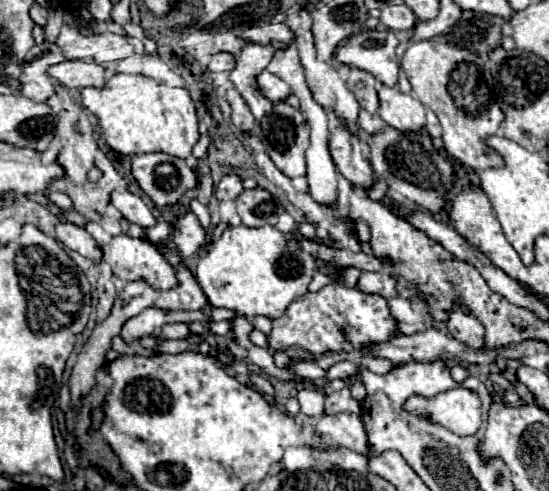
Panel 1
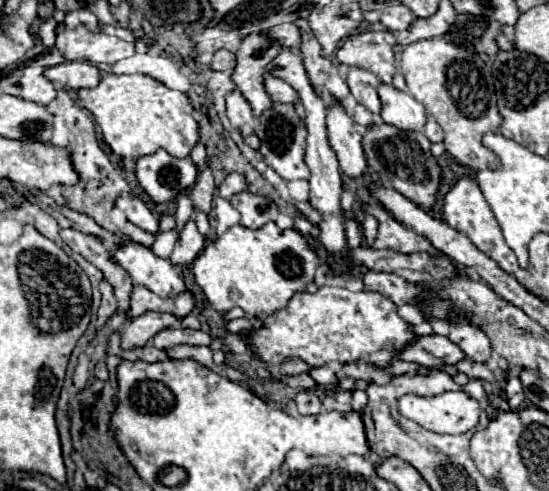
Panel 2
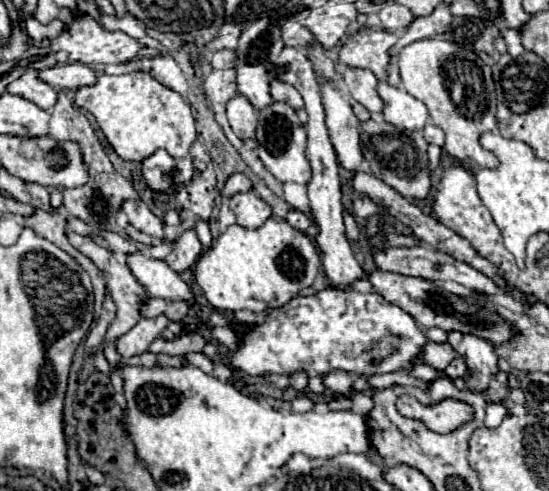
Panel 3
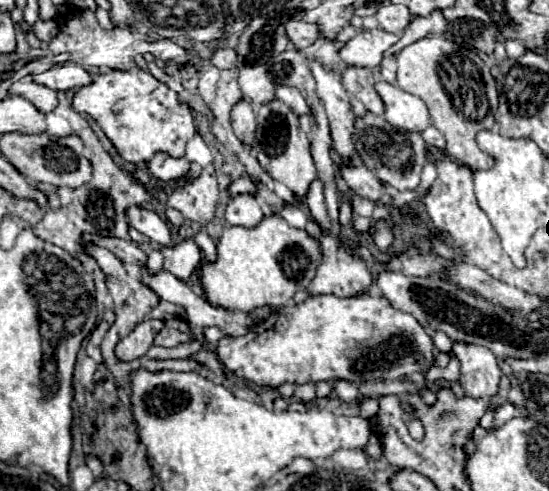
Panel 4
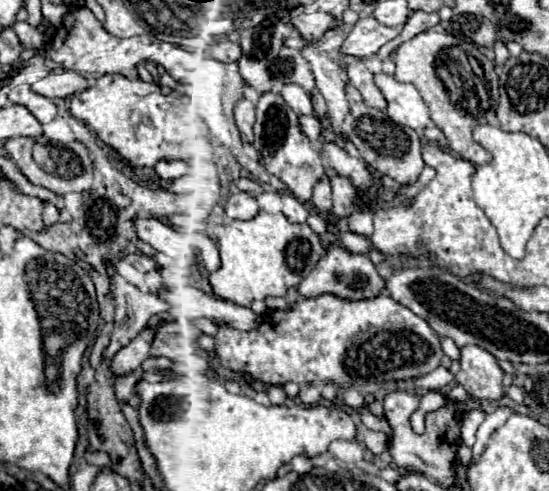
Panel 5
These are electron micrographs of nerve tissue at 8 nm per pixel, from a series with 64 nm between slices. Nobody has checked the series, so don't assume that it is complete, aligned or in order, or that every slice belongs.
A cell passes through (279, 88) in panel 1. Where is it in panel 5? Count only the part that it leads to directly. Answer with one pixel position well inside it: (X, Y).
(299, 102)

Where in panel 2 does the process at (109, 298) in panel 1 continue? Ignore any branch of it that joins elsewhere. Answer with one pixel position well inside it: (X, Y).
(109, 306)

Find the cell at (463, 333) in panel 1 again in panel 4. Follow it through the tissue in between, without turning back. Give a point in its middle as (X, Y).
(481, 374)

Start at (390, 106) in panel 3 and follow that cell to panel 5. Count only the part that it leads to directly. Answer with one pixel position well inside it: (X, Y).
(404, 106)

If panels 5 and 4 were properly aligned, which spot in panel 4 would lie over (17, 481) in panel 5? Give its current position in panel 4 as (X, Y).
(17, 476)

